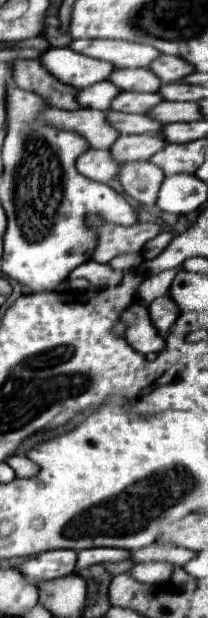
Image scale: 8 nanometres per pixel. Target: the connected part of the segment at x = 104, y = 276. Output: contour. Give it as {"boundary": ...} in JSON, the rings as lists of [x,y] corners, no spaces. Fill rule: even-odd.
{"boundary":[[[88,261],[88,263],[78,265],[78,267],[70,273],[70,279],[76,279],[76,277],[86,277],[86,279],[90,279],[90,283],[92,283],[94,287],[108,287],[108,285],[120,283],[122,271],[114,271],[114,269],[110,269],[108,265],[102,265],[102,263],[96,263],[96,261]]]}

